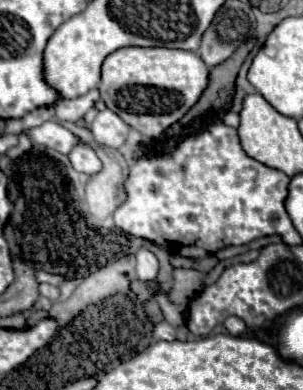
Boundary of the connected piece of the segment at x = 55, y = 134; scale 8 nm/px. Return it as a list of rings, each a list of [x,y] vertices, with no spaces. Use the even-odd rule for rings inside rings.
[[[45,121],[43,125],[39,127],[33,127],[27,131],[27,135],[39,143],[39,145],[45,145],[49,149],[55,149],[63,155],[69,155],[69,151],[75,147],[75,145],[83,145],[83,141],[73,133],[69,131],[67,127],[59,125],[57,121]]]

